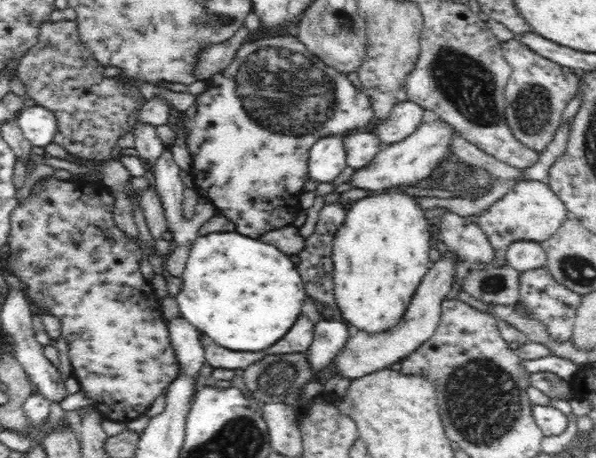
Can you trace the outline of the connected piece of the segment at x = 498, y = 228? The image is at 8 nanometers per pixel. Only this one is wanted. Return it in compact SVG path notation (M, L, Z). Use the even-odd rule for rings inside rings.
M522 180L516 181L512 184L512 189L508 190L502 198L495 201L484 213L478 217L477 224L486 233L486 237L490 240L490 245L494 248L495 257L491 262L487 263L487 267L501 267L506 264L505 249L512 243L519 239L530 239L542 243L548 240L553 233L558 231L562 222L571 217L567 211L567 207L562 203L562 200L554 193L547 181L540 180Z

